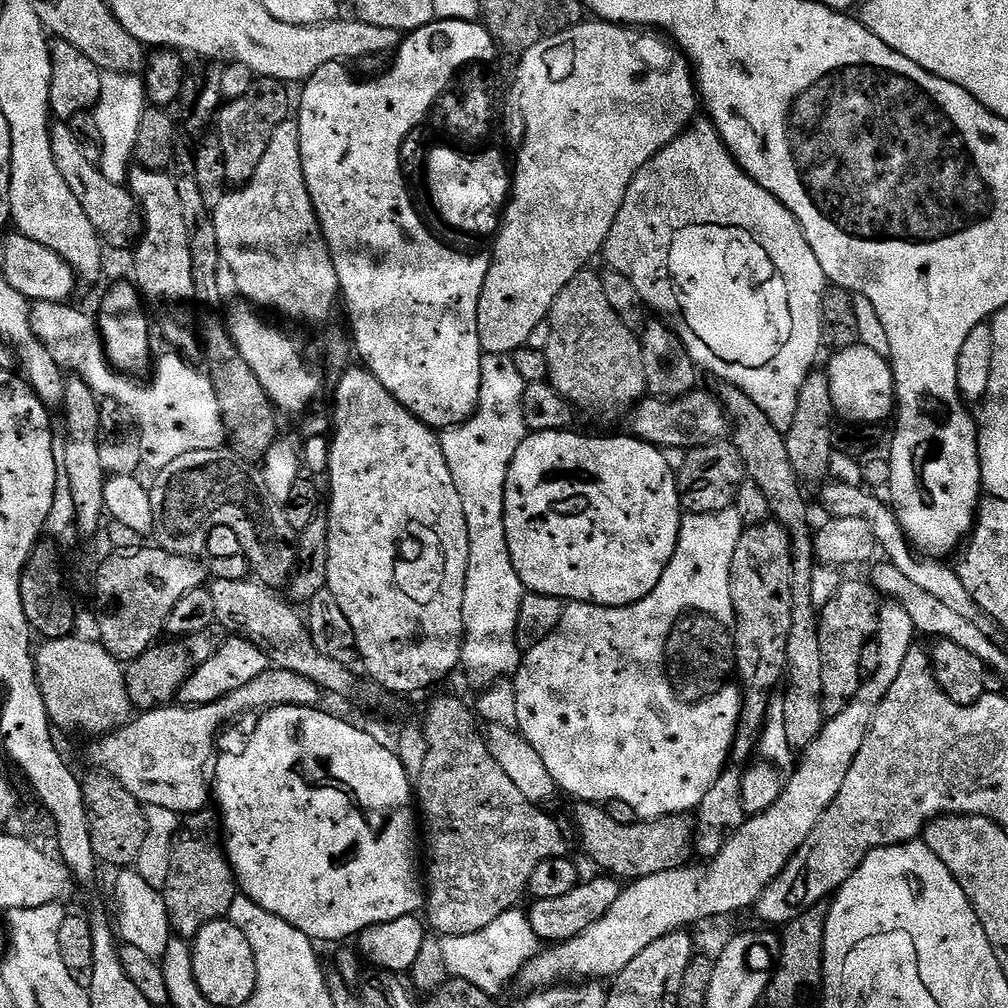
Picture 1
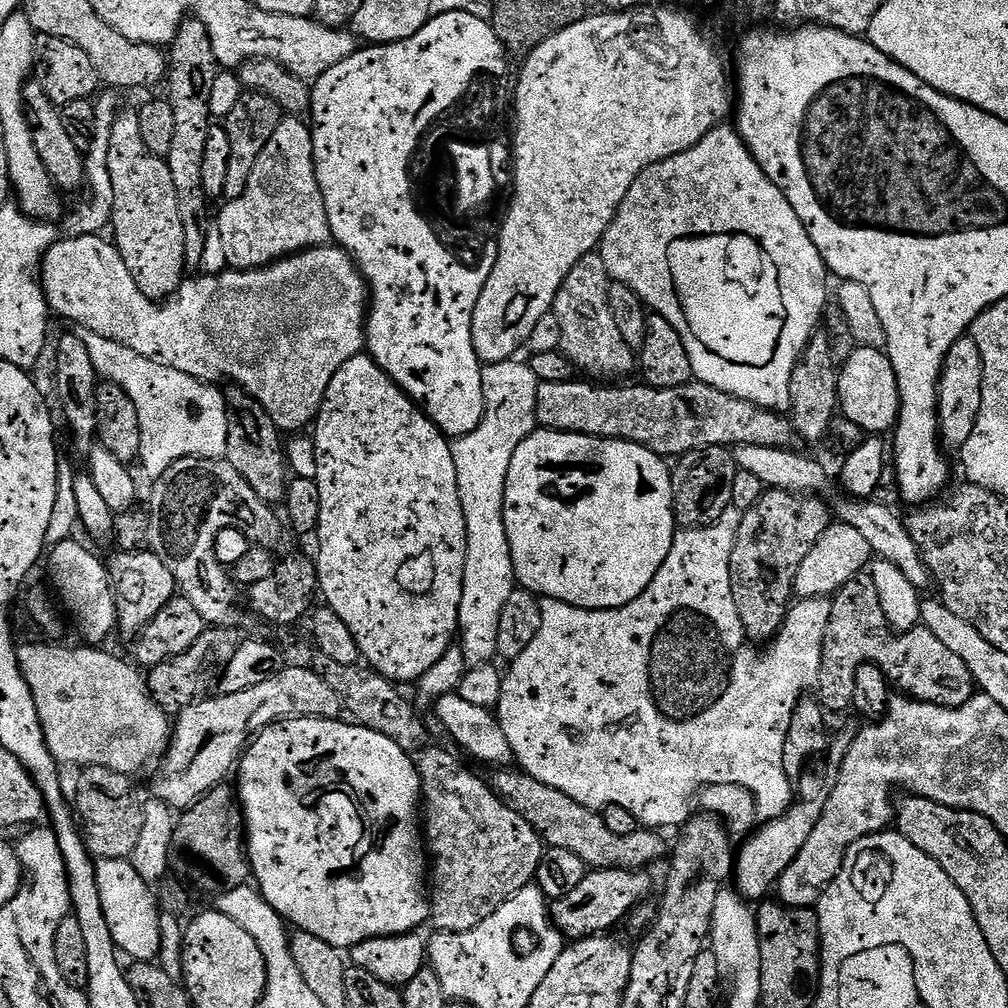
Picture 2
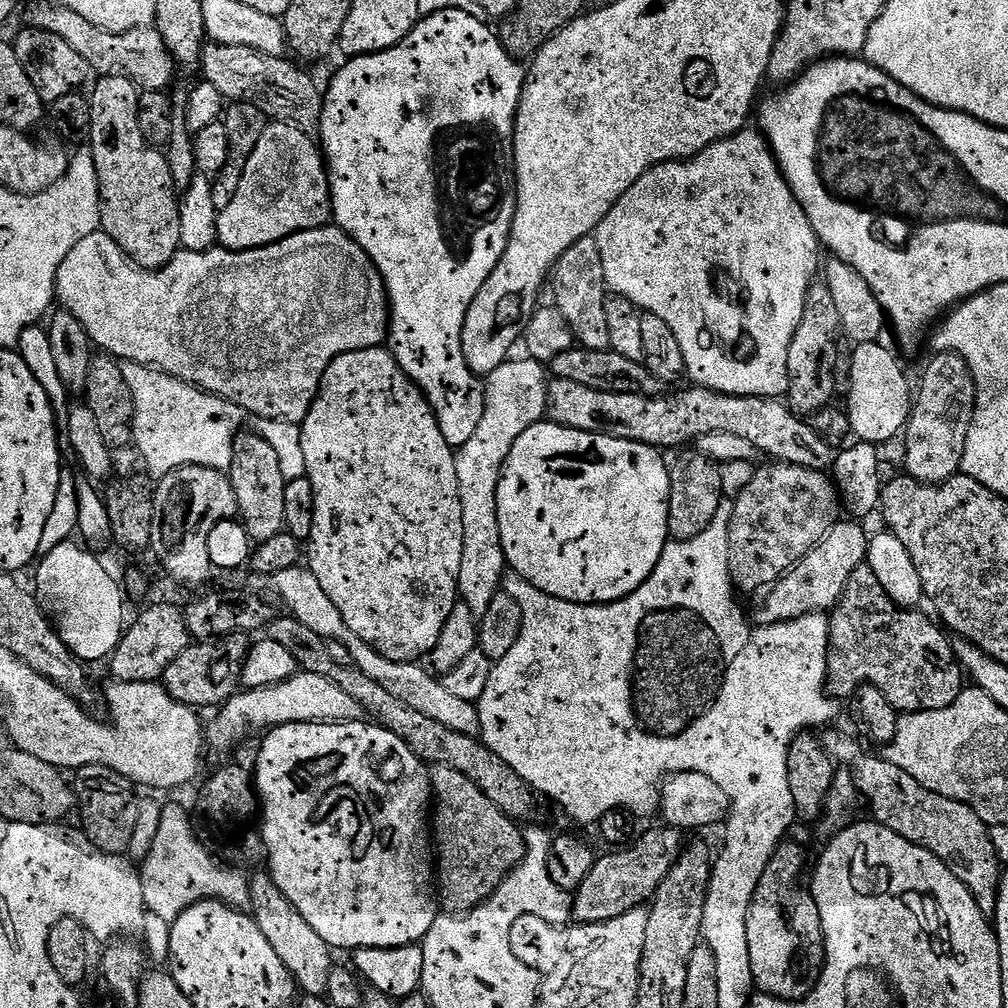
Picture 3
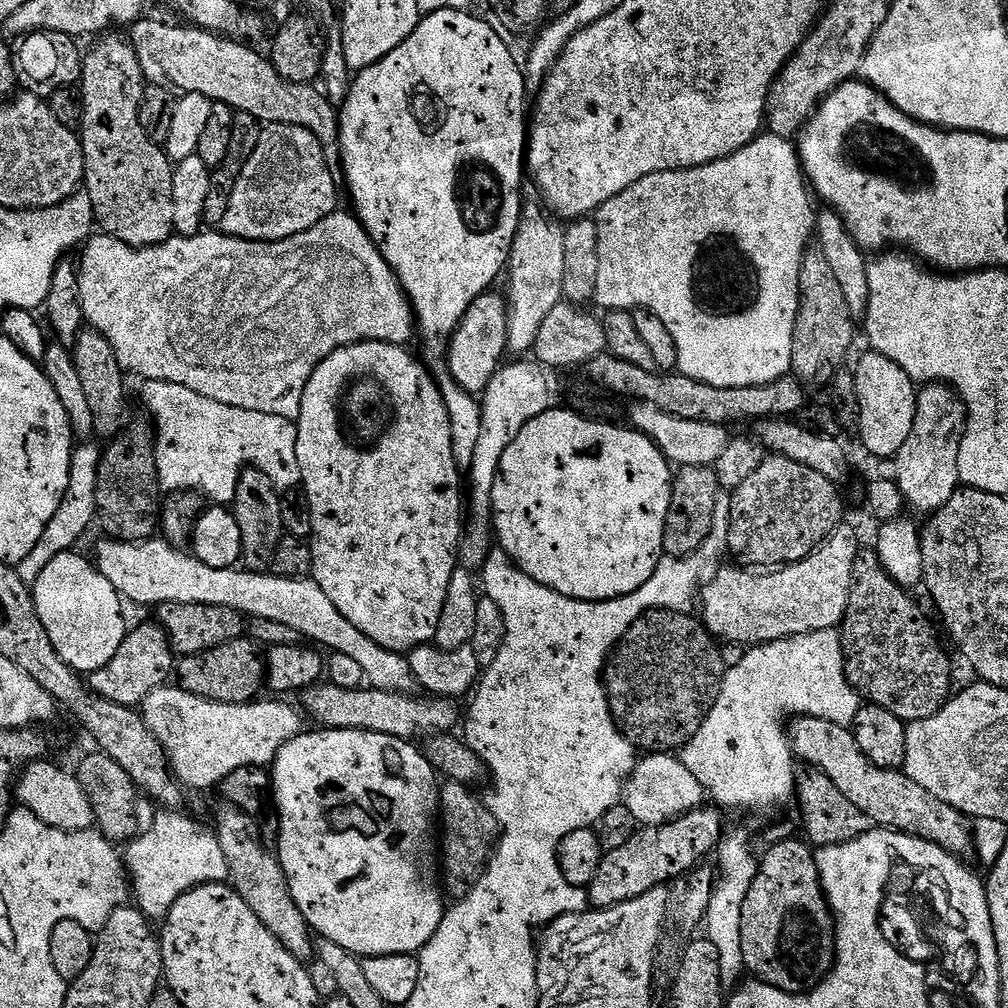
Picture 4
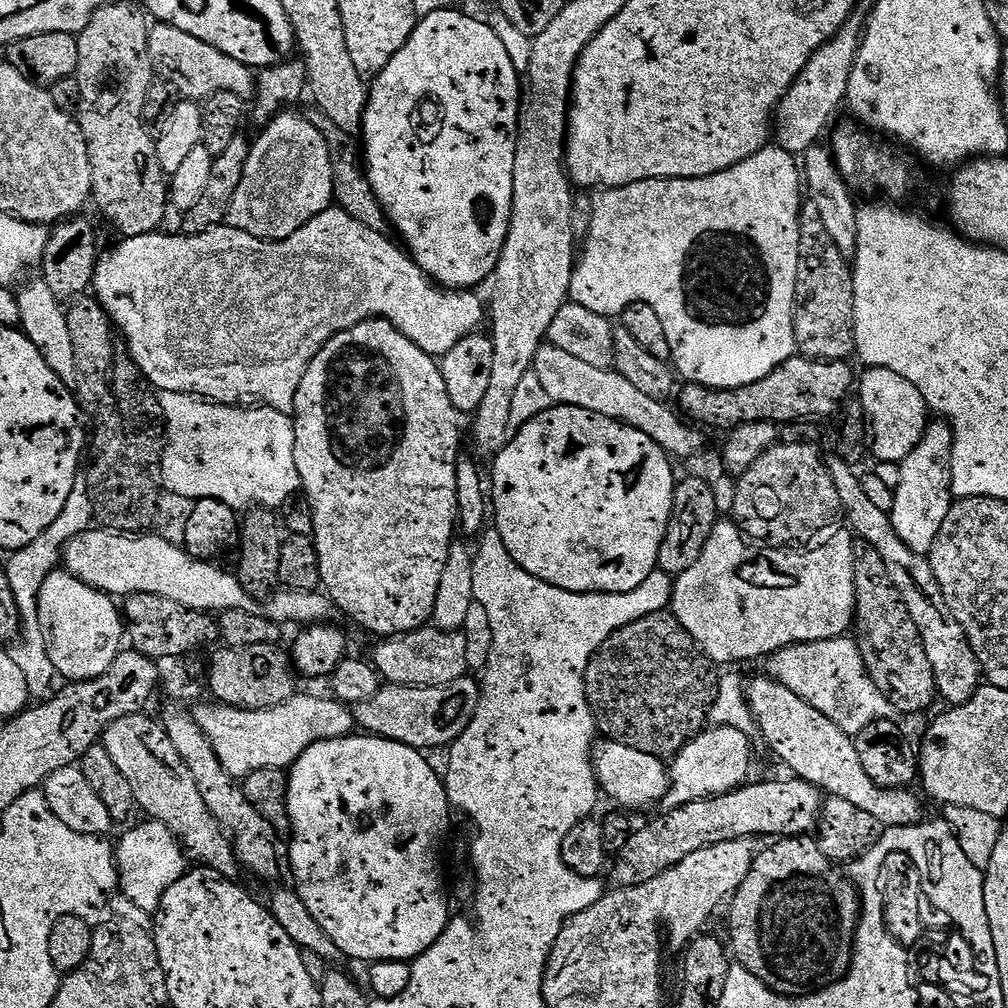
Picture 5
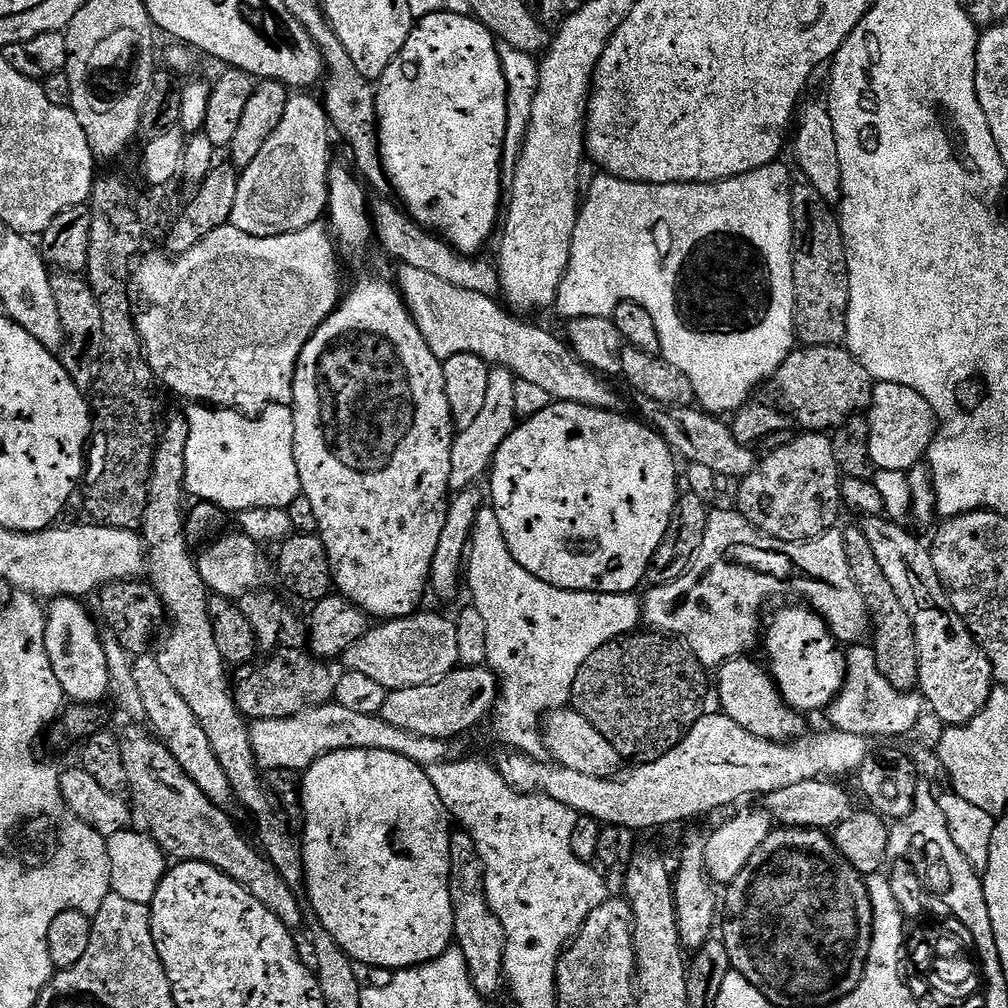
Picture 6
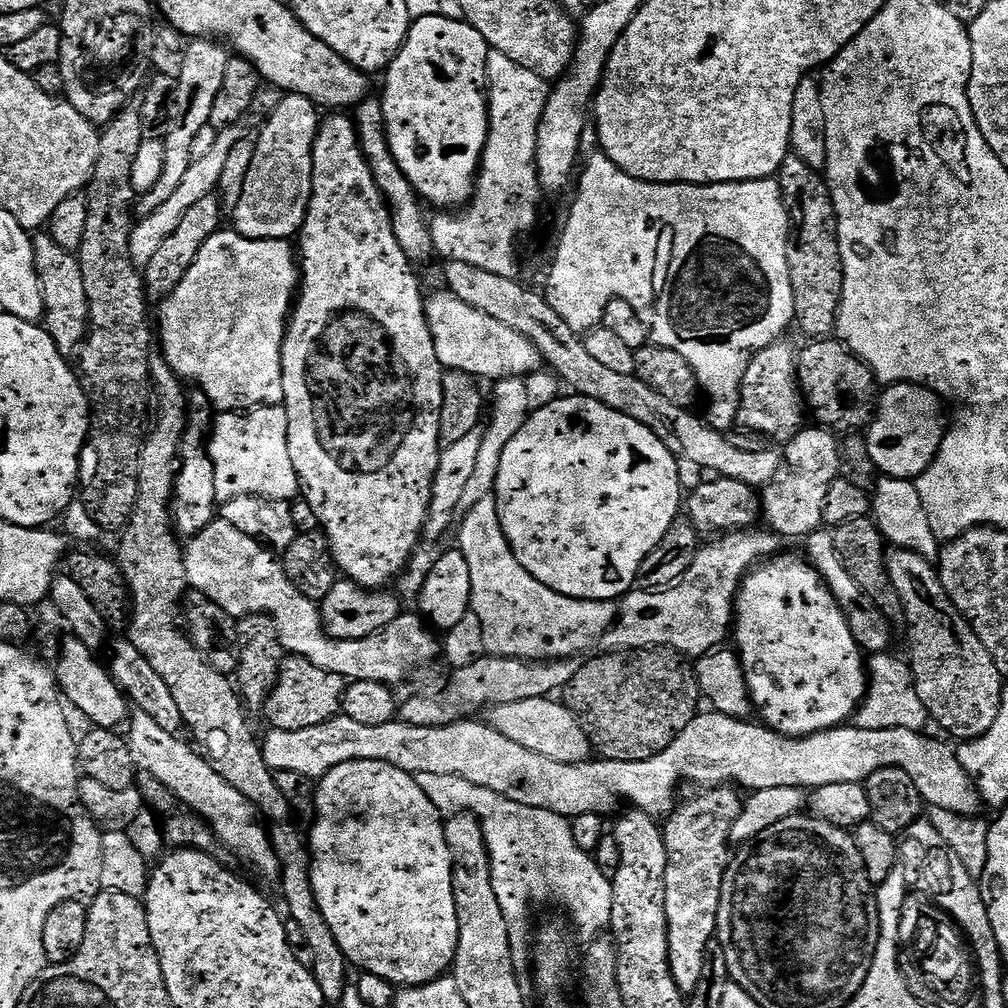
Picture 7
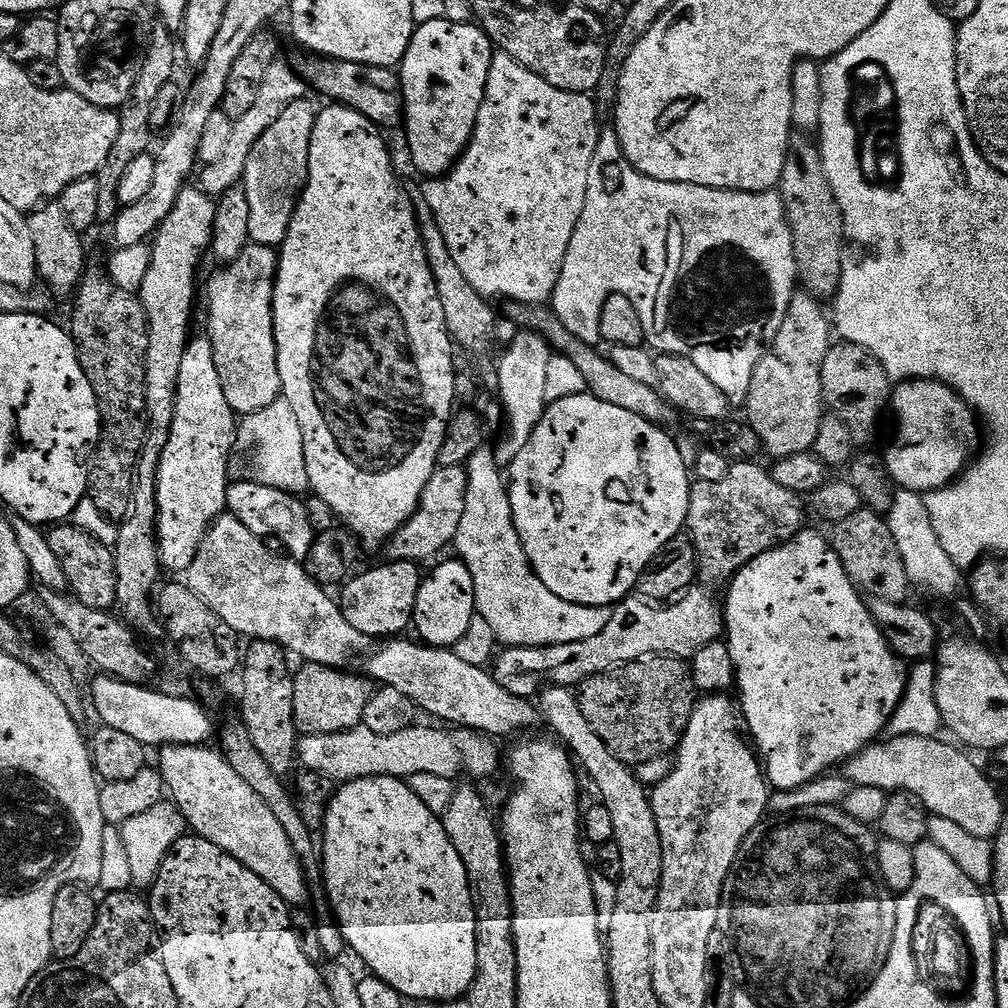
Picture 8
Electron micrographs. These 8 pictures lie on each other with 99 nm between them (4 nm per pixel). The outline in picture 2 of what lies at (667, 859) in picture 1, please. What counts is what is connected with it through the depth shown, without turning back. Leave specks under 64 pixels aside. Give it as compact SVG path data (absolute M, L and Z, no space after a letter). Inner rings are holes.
M500 766L490 776L492 791L498 793L508 806L513 808L534 830L544 838L549 848L570 850L578 854L589 869L598 868L634 868L647 869L647 864L655 860L663 861L666 856L666 844L660 841L661 833L656 830L639 830L636 833L619 836L606 828L606 823L599 811L582 806L570 798L570 794L562 794L562 790L554 790L554 786L546 786L546 782L538 782L538 778L516 766Z

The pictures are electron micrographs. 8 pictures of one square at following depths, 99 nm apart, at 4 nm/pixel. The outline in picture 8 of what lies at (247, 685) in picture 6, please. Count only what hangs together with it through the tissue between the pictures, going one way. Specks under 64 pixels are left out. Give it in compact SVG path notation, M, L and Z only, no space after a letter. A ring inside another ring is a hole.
M305 663L303 667L300 673L292 676L292 717L297 733L300 736L317 736L361 727L366 702L374 691L373 685L363 675L350 676L346 670L324 668L320 664L309 663Z

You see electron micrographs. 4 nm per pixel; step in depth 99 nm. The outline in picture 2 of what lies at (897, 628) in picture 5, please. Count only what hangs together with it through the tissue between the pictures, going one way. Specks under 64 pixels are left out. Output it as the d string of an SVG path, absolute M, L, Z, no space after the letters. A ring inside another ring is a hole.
M871 575L850 578L846 586L831 597L832 609L822 646L822 666L818 696L829 713L844 712L852 704L854 674L858 666L876 664L888 676L888 683L901 693L927 704L943 708L960 708L974 695L974 681L966 662L943 644L931 630L923 626L909 632L893 632L882 614L878 589Z

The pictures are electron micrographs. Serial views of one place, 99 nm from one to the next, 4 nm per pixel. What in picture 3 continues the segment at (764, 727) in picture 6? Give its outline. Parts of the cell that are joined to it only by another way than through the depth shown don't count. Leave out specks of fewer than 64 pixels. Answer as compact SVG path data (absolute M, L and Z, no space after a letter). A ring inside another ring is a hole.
M844 732L823 733L824 749L832 755L837 765L851 771L857 793L863 799L865 796L872 807L872 816L876 819L873 821L894 830L894 834L906 838L906 842L924 848L938 857L970 890L983 912L995 913L1000 894L1002 865L994 848L989 825L984 824L970 806L954 798L934 794L934 790L926 790L926 786L922 786L918 778L906 774L906 770L894 766L883 755L871 756L864 752L865 745L853 736L847 736Z

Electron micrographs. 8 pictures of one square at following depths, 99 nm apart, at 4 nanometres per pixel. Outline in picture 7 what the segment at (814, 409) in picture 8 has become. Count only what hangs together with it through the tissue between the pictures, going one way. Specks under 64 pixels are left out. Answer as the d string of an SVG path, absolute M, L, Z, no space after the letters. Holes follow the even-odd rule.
M784 343L766 346L753 356L740 383L739 423L747 431L761 432L776 442L791 440L806 424L806 405L798 379L798 352L795 347L792 349Z

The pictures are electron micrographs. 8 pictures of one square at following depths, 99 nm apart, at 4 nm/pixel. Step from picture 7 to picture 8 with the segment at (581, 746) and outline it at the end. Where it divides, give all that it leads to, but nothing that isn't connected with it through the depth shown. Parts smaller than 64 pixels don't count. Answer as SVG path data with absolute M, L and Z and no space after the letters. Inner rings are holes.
M392 638L381 643L384 645L368 660L367 675L377 685L406 694L421 713L429 712L445 720L440 721L445 725L467 728L469 732L479 732L489 738L512 736L519 728L537 723L537 709L533 705L531 708L527 699L502 690L495 675L488 673L487 676L484 668L462 662L454 650L432 648L421 642L411 644L404 639L408 638Z

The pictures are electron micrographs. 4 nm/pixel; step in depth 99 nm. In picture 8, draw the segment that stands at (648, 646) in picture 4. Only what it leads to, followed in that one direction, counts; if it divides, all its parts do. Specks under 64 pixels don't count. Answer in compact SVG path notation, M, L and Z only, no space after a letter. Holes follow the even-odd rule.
M675 656L632 660L611 672L583 680L578 686L582 718L586 718L590 730L606 742L606 750L625 766L639 766L667 757L684 737L697 699L691 667Z

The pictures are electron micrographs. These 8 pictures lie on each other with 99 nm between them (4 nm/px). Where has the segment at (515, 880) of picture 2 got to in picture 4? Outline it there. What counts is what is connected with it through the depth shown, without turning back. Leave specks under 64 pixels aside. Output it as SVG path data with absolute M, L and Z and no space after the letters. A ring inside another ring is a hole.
M455 782L445 785L439 789L438 805L438 820L442 825L442 884L449 897L459 898L466 895L484 873L498 843L500 823L469 785Z

